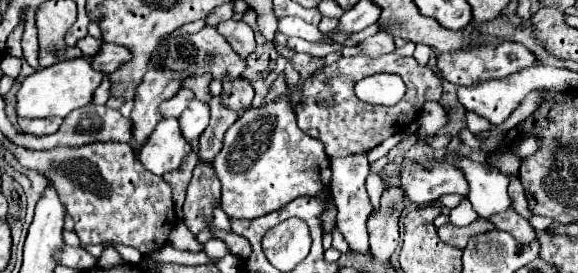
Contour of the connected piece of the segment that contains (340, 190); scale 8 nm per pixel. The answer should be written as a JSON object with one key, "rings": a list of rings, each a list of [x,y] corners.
{"rings":[[[354,154],[348,158],[336,158],[330,162],[332,168],[332,180],[330,180],[330,192],[336,200],[338,208],[338,228],[342,230],[348,246],[354,252],[368,252],[368,232],[366,232],[366,220],[372,212],[372,202],[368,198],[364,180],[368,176],[368,158],[364,154]]]}

